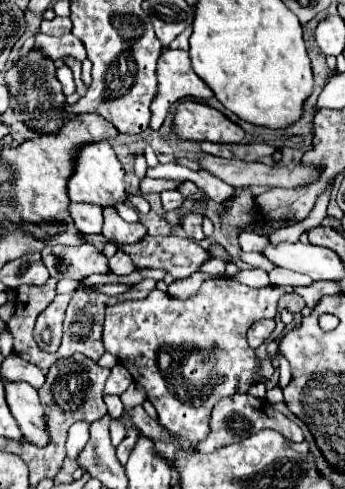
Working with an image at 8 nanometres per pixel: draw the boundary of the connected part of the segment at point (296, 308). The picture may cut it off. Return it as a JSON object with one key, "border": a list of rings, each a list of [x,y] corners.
{"border":[[[288,293],[288,295],[284,295],[284,297],[280,299],[278,309],[280,309],[280,311],[282,311],[282,309],[288,309],[290,313],[300,313],[300,311],[304,309],[304,299],[302,299],[300,295],[296,295],[296,293]]]}

